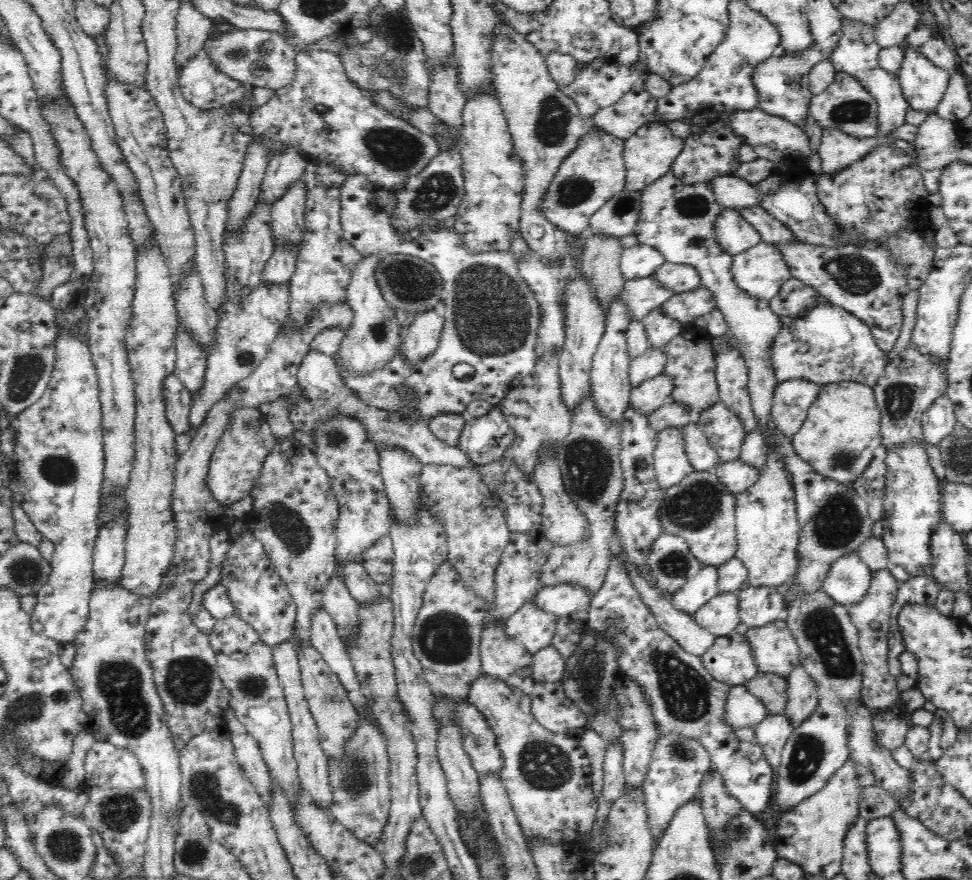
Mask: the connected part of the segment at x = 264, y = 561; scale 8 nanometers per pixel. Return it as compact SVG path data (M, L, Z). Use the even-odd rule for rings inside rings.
M247 528L238 538L230 538L218 583L226 587L226 595L236 613L256 630L264 644L274 646L290 639L297 616L297 604L287 584L275 570L271 556L261 541L252 535L252 530Z

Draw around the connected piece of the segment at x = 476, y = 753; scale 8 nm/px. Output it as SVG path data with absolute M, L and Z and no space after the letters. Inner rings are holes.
M435 699L435 717L439 724L450 718L459 720L463 733L463 745L476 772L495 772L499 774L504 766L496 735L488 727L484 715L467 701L452 703L448 699Z

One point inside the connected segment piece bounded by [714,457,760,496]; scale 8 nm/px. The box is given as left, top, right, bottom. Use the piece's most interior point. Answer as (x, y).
(737, 475)

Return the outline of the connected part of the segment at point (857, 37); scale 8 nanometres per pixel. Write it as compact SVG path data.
M844 18L843 33L838 47L831 56L831 62L837 71L846 72L856 77L860 84L874 96L878 105L879 134L884 136L899 126L906 124L904 116L910 105L903 95L898 73L888 72L879 64L879 46L876 45L873 26L857 23Z

